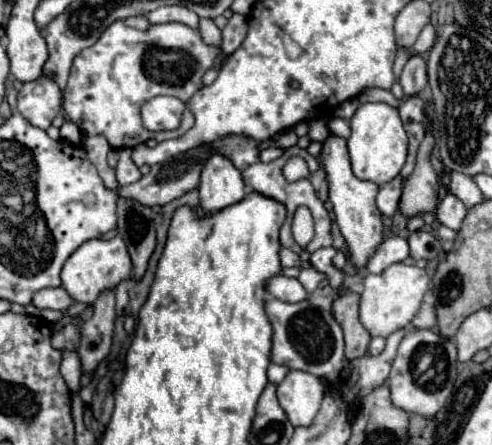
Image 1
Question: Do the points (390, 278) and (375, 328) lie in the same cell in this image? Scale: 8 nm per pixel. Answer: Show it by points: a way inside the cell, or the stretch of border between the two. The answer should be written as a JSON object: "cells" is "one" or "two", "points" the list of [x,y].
{"cells":"one","points":[[385,303]]}

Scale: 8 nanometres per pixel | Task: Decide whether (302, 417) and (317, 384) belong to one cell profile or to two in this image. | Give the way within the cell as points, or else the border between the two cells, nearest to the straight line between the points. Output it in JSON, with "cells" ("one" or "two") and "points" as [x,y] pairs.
{"cells":"one","points":[[311,401]]}

